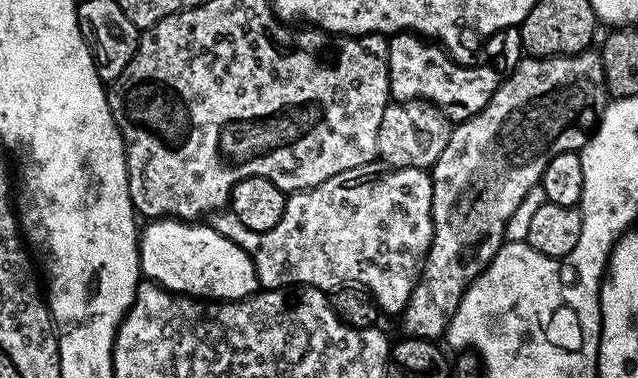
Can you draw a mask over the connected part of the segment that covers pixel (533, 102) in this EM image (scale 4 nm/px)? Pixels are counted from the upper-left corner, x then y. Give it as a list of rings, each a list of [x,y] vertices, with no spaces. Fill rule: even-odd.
[[[598,52],[576,53],[574,57],[524,56],[518,61],[514,69],[504,76],[502,83],[499,84],[497,91],[493,95],[493,99],[489,99],[489,103],[485,103],[483,110],[467,121],[458,122],[452,128],[449,143],[445,143],[445,151],[441,151],[441,155],[429,170],[433,182],[433,227],[435,230],[431,240],[431,250],[427,253],[427,260],[423,262],[423,270],[419,272],[419,280],[416,281],[413,287],[407,308],[401,314],[404,329],[402,332],[406,336],[439,339],[446,334],[447,325],[451,321],[451,316],[457,311],[467,286],[483,274],[485,267],[493,259],[493,255],[497,255],[497,251],[503,246],[507,224],[513,215],[513,211],[517,211],[517,207],[521,207],[521,199],[525,199],[525,195],[529,195],[532,187],[542,182],[543,172],[549,163],[549,159],[553,159],[562,153],[578,151],[587,144],[589,135],[595,132],[599,118],[602,117],[604,109],[607,108],[608,100],[609,94],[607,92],[605,71],[603,70],[603,58]]]

